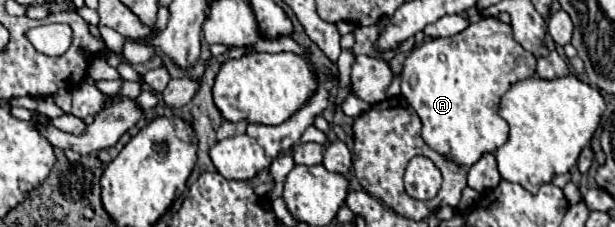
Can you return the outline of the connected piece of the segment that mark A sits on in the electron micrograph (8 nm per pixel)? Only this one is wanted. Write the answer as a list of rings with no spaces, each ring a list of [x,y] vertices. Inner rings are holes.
[[[488,17],[478,23],[470,23],[454,37],[432,39],[420,47],[414,47],[402,69],[402,97],[422,121],[422,139],[446,159],[462,167],[472,167],[484,153],[496,151],[498,145],[506,141],[506,121],[496,113],[500,97],[512,87],[512,83],[534,77],[534,71],[536,59],[514,41],[512,27],[500,23],[498,17]]]

